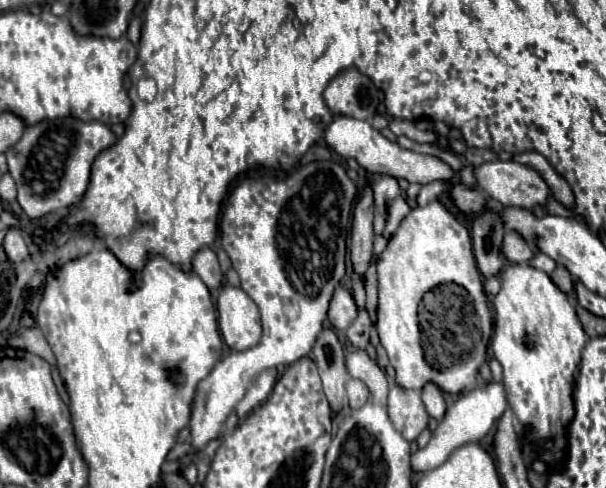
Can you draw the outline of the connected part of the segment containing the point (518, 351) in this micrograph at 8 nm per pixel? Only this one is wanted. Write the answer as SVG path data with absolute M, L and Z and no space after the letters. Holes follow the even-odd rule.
M507 265L507 267L503 269L503 273L501 273L501 291L499 291L497 297L493 299L493 305L495 305L495 333L493 333L493 339L491 339L491 349L493 349L495 357L497 357L497 361L503 365L503 385L505 385L505 389L507 389L509 405L511 405L511 409L517 413L519 421L525 425L527 437L539 445L541 459L547 461L549 465L555 465L555 463L559 463L559 461L563 459L563 455L565 455L565 429L567 429L567 423L573 419L573 397L571 397L571 393L573 393L573 377L575 377L575 373L577 373L577 365L579 365L579 359L581 359L581 349L583 349L583 345L585 345L585 341L587 341L587 335L585 335L585 331L583 331L581 323L579 323L579 317L577 317L577 313L575 313L575 307L573 307L573 305L569 303L569 299L567 299L567 295L551 281L551 277L549 277L545 271L535 269L535 267L531 267L531 265ZM525 341L531 341L533 347L529 349Z

